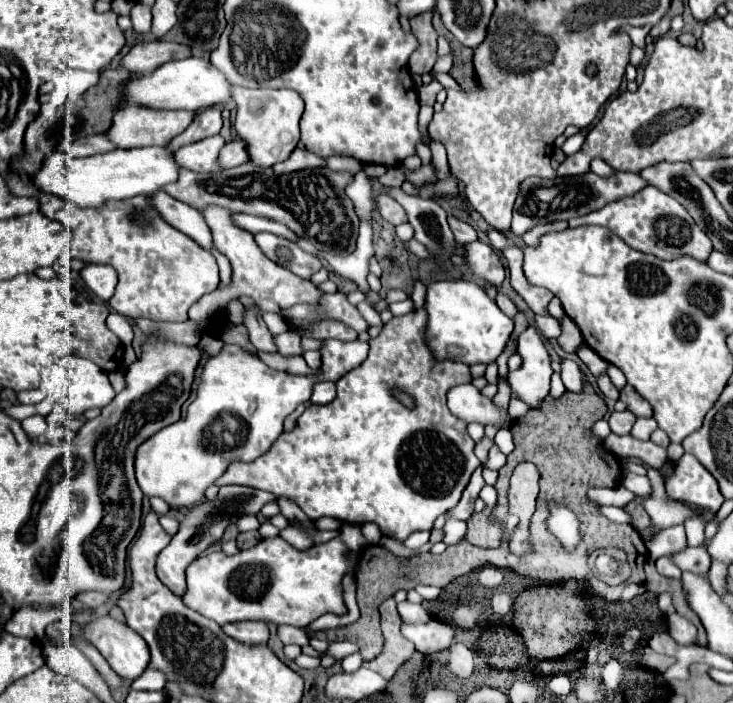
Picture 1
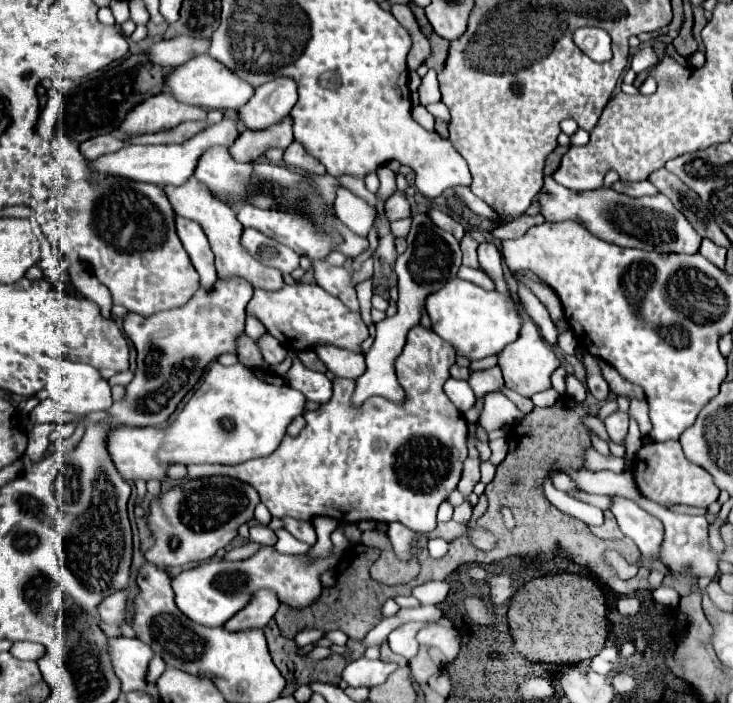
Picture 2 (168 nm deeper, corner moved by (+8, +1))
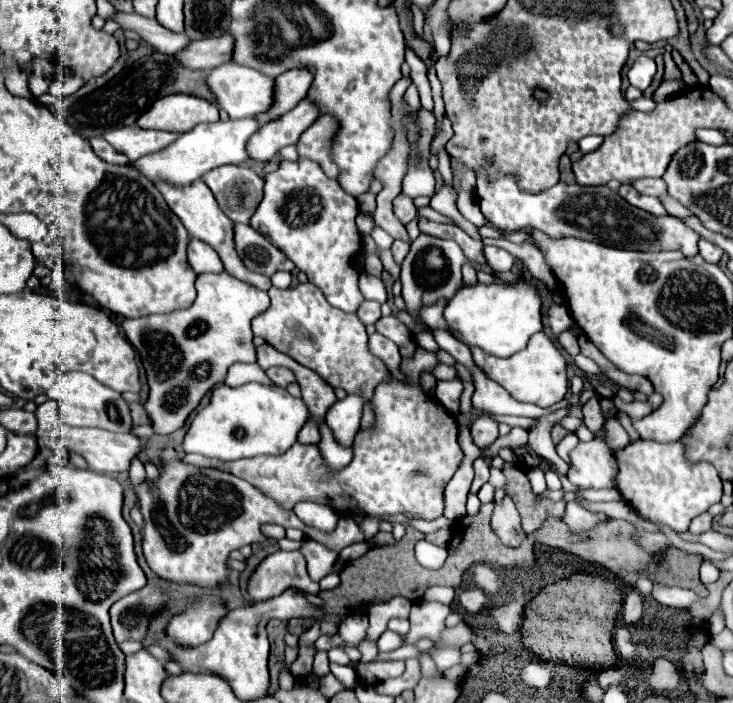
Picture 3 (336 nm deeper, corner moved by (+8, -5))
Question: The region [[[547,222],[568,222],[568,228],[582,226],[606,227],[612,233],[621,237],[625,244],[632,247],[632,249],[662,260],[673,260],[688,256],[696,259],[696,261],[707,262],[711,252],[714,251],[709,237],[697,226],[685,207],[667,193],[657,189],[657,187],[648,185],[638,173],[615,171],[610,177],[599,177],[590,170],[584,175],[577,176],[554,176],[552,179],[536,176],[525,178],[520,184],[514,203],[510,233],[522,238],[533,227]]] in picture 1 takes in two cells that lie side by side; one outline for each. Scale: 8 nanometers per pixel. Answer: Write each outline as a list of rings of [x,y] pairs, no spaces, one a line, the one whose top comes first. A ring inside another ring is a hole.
[[[591,170],[584,175],[554,176],[552,179],[527,177],[520,184],[514,203],[510,233],[522,238],[533,227],[547,222],[568,222],[568,219],[588,215],[602,209],[605,204],[634,195],[646,185],[647,182],[638,173],[625,171],[615,171],[610,177],[599,177]]]
[[[652,185],[642,187],[634,195],[605,204],[605,207],[598,211],[568,219],[568,228],[582,226],[606,227],[621,237],[625,244],[632,249],[662,260],[688,256],[696,261],[707,262],[711,252],[714,251],[709,237],[697,226],[685,207]]]

